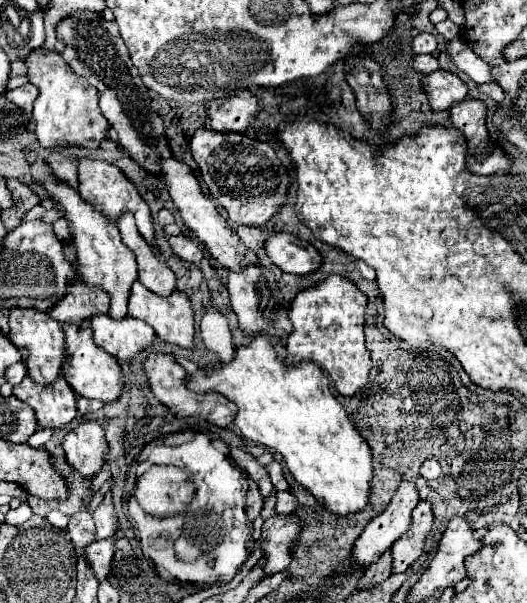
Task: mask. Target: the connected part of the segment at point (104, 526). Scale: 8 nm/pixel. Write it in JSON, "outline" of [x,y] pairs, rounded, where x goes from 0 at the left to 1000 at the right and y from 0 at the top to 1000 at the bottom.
{"outline":[[[201,818],[197,831],[178,847],[178,867],[182,867],[182,894],[209,891],[224,877],[224,861],[213,841],[213,818]]]}

